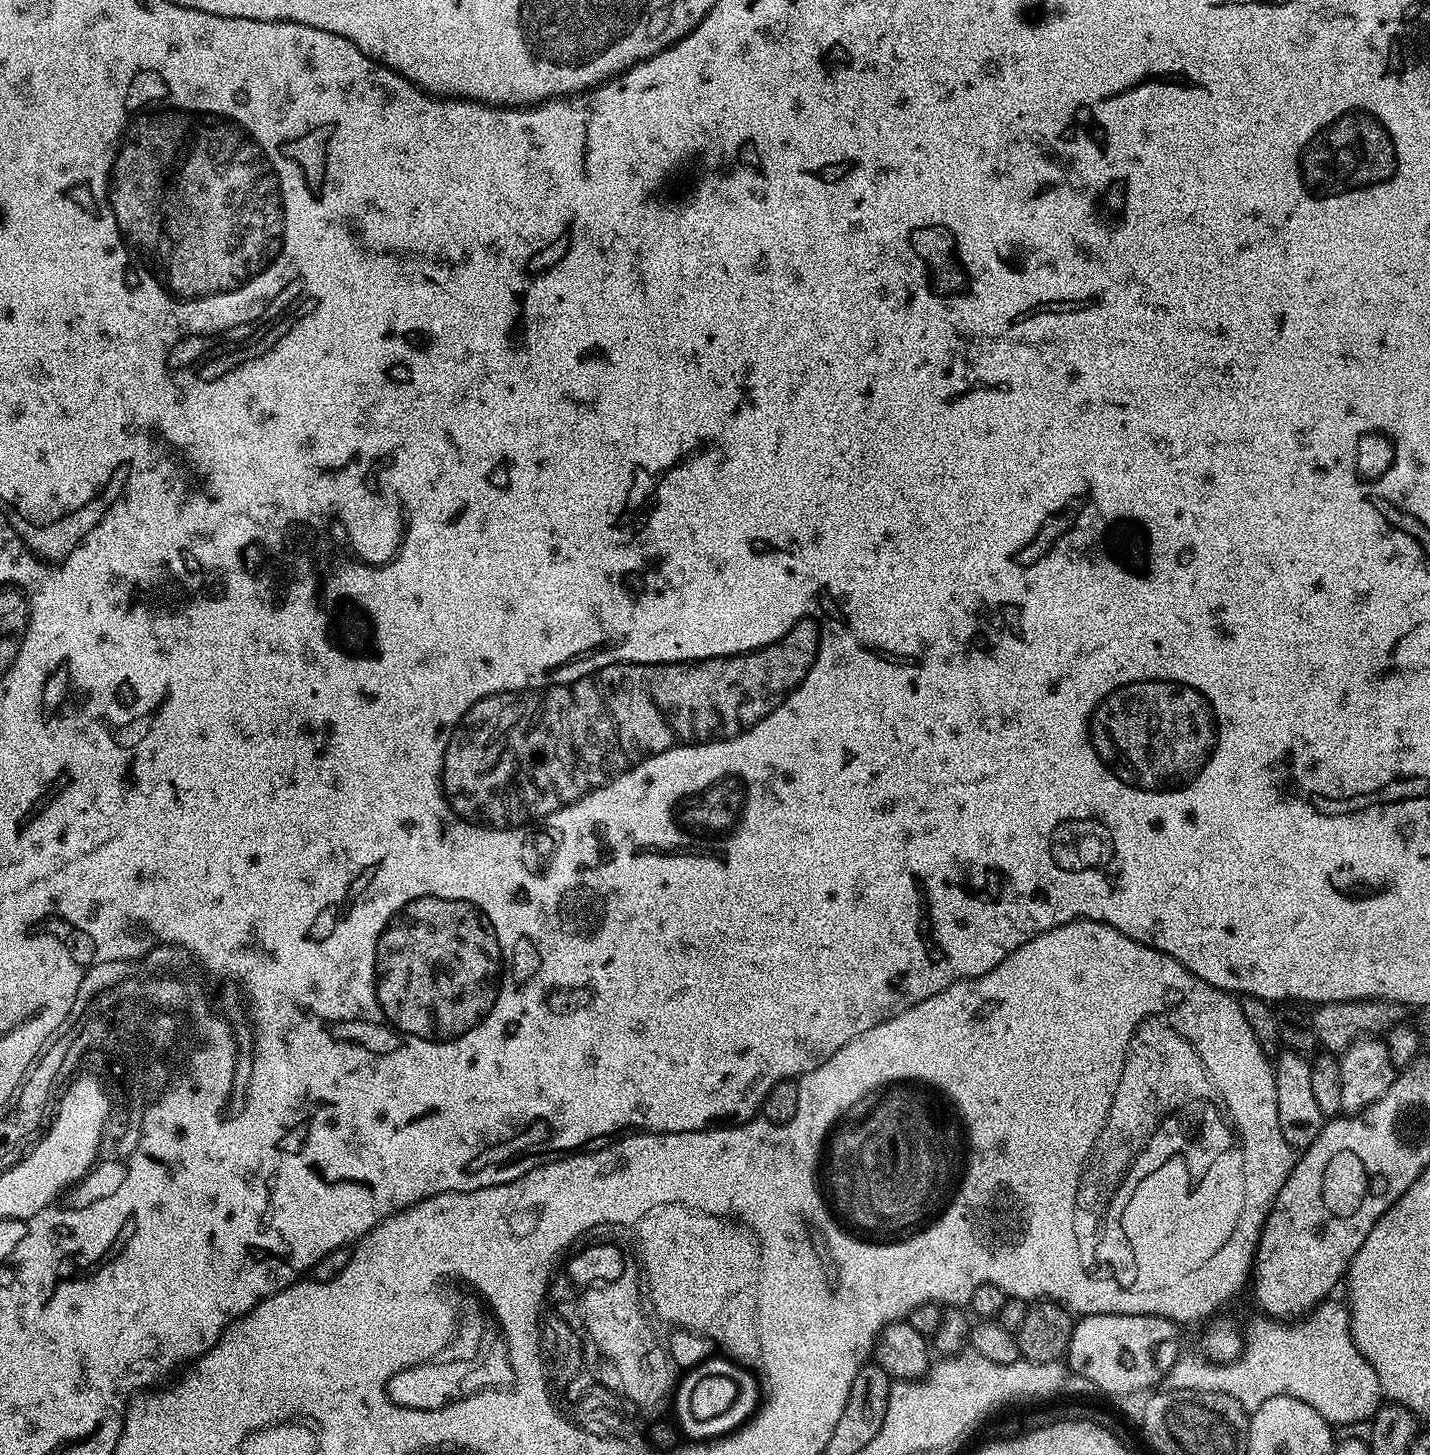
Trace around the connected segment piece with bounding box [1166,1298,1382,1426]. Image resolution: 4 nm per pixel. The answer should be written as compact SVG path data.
M1329 1298L1321 1300L1309 1315L1291 1322L1259 1319L1243 1329L1240 1355L1235 1360L1213 1362L1200 1354L1181 1355L1168 1371L1167 1387L1178 1392L1230 1394L1245 1410L1255 1410L1266 1398L1289 1396L1314 1406L1333 1426L1371 1421L1382 1406L1382 1376L1360 1353L1345 1305L1343 1308L1336 1298Z

